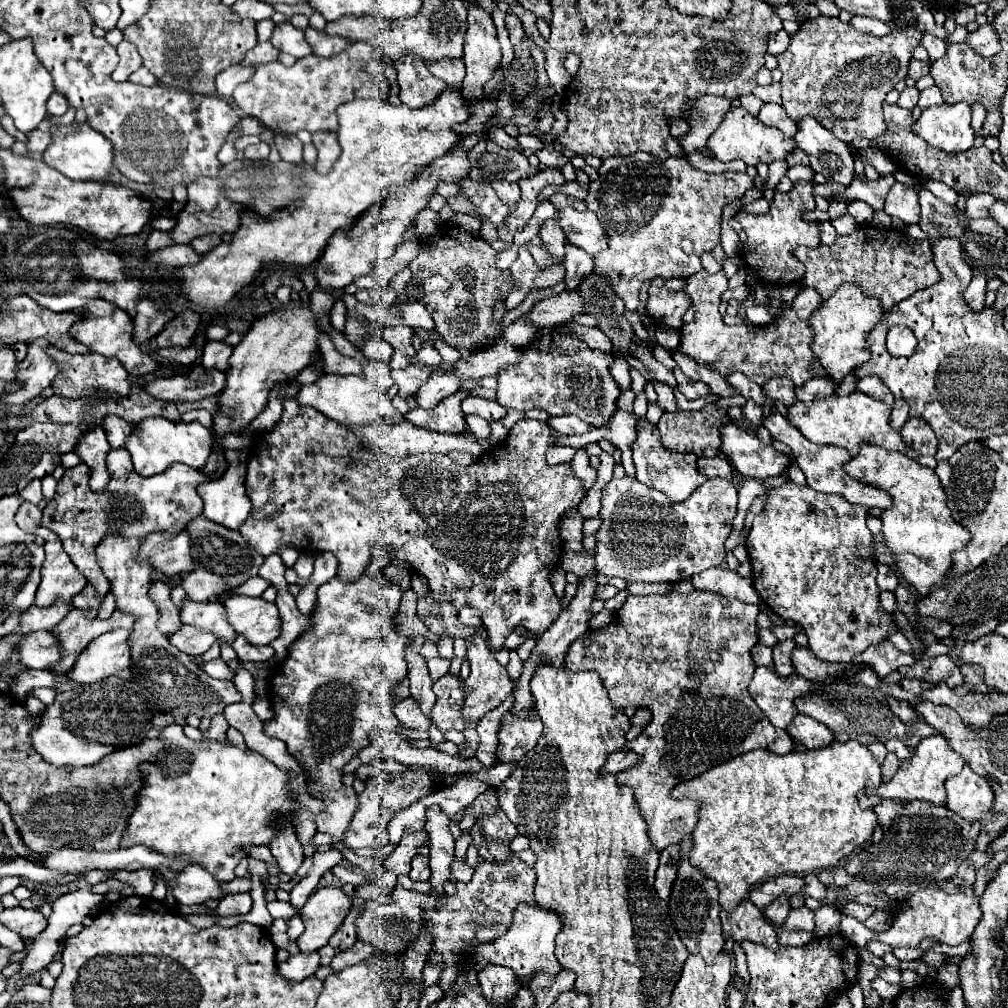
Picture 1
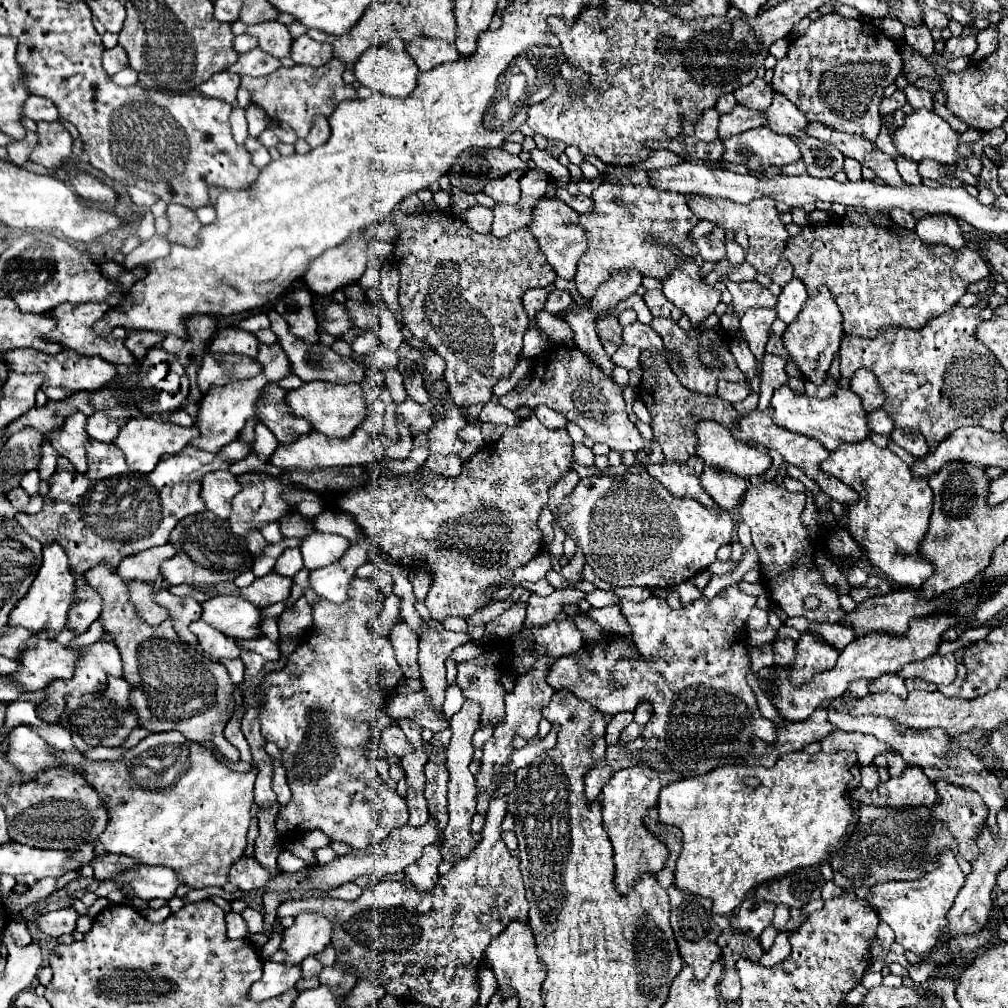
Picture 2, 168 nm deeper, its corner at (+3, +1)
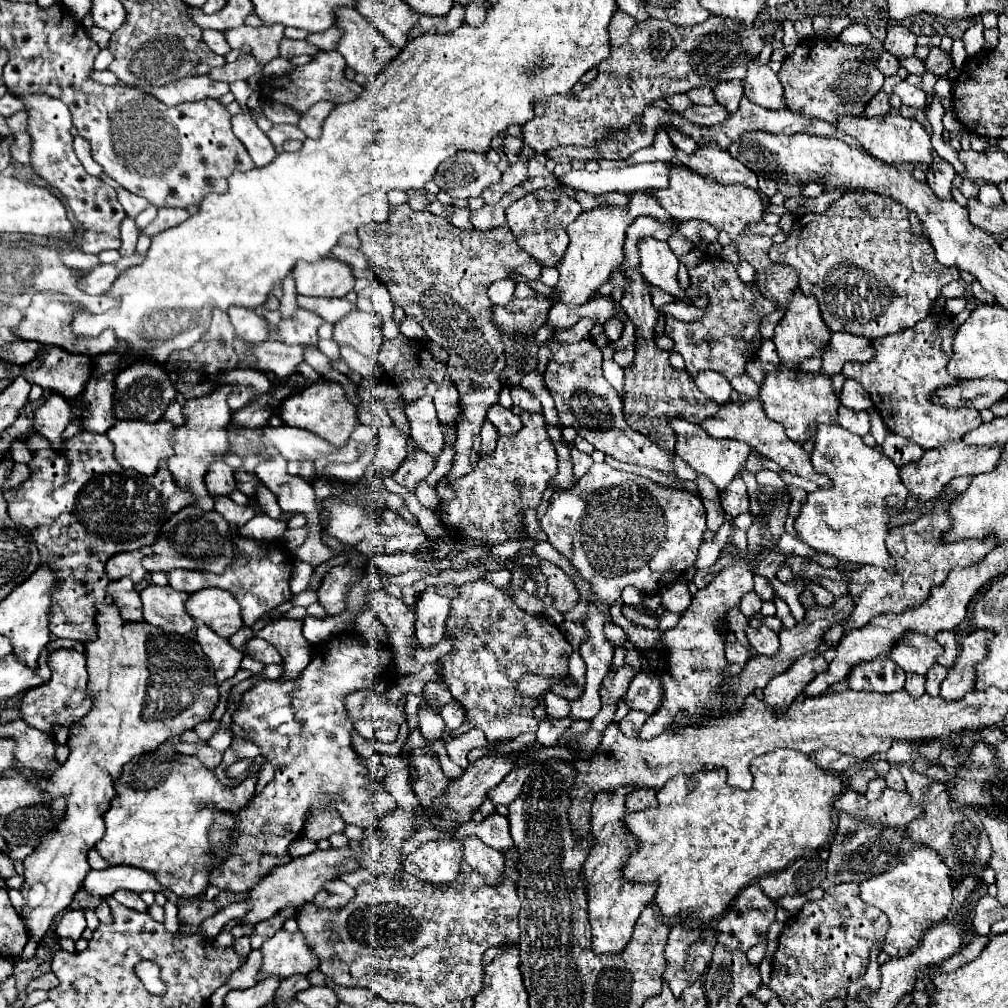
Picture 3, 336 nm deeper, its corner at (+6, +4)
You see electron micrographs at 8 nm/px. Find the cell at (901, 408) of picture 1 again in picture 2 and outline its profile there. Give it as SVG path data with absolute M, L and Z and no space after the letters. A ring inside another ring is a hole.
M873 410L869 416L867 416L867 426L871 432L875 434L883 434L883 436L889 436L891 430L893 430L893 422L889 420L889 416L885 416L885 412L879 410Z

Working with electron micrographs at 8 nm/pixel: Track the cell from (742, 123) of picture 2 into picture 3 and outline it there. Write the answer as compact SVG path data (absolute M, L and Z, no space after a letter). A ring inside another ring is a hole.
M714 103L710 107L702 107L702 105L694 105L694 109L686 111L684 117L696 125L718 125L722 121L726 121L728 117L728 109L722 107L720 103Z

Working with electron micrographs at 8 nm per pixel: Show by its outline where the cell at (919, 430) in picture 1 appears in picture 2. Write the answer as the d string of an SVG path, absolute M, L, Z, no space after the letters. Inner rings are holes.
M895 428L891 434L891 440L907 450L915 458L923 458L929 452L929 446L925 444L925 438L921 434L911 434L911 432L901 432L901 428Z

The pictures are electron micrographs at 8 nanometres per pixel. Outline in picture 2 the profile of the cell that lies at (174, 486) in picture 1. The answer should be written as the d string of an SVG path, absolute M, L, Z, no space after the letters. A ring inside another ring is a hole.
M89 438L89 442L87 442L87 472L85 474L79 474L73 468L73 464L69 464L69 460L59 456L57 468L55 468L53 476L49 478L49 492L43 498L41 512L37 512L37 514L15 514L15 520L19 522L19 526L23 526L23 530L31 538L39 540L43 546L47 546L47 530L61 530L63 548L69 556L69 568L75 576L75 588L77 588L75 590L75 606L71 606L65 626L71 632L83 634L99 618L101 596L97 596L95 590L89 590L89 584L85 580L87 570L95 568L97 564L109 564L111 568L117 568L125 556L133 556L141 550L149 550L149 548L155 548L155 546L169 542L169 534L181 518L205 510L205 502L201 498L201 478L213 470L227 470L231 464L243 460L251 452L253 452L253 446L245 440L239 440L239 438L225 444L225 448L221 448L215 454L187 446L179 456L161 458L157 468L149 474L129 472L125 458L121 456L121 450L115 444L105 444L105 442L99 442L93 438ZM101 526L113 526L113 538L103 538Z

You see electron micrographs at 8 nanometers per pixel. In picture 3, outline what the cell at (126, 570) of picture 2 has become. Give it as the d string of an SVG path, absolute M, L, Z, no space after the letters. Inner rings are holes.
M142 547L138 551L126 551L126 553L116 553L108 563L106 563L106 573L110 579L122 579L130 577L134 583L140 583L146 575L142 569L142 559L152 553L152 547Z

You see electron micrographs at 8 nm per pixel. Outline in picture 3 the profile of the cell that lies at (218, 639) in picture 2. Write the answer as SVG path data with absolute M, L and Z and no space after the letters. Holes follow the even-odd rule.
M200 625L196 629L196 637L198 637L198 643L202 645L202 651L214 663L218 683L222 683L228 677L234 677L234 673L240 667L240 661L242 661L244 653L240 653L238 649L234 649L226 639L222 639L220 635L216 635L206 625Z

